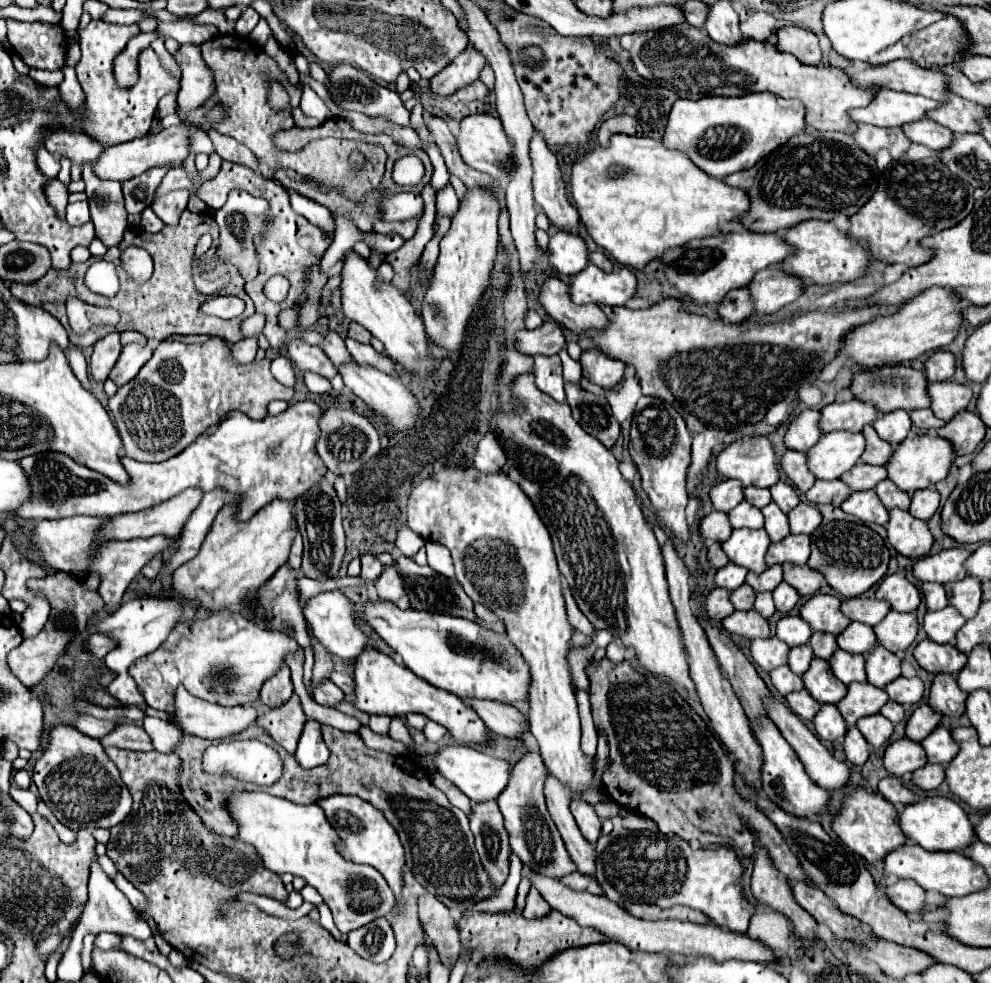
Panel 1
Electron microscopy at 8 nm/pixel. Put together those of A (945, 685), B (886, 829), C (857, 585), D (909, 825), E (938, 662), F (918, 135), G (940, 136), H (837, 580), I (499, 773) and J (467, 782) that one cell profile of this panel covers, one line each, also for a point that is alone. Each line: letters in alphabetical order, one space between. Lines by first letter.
A
B
C H
D
E
F G
I J

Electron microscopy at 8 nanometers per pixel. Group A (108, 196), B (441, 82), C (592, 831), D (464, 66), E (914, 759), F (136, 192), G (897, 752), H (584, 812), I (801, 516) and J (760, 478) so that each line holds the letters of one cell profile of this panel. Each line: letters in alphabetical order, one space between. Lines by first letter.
A
B D
C H
E G
F
I
J

